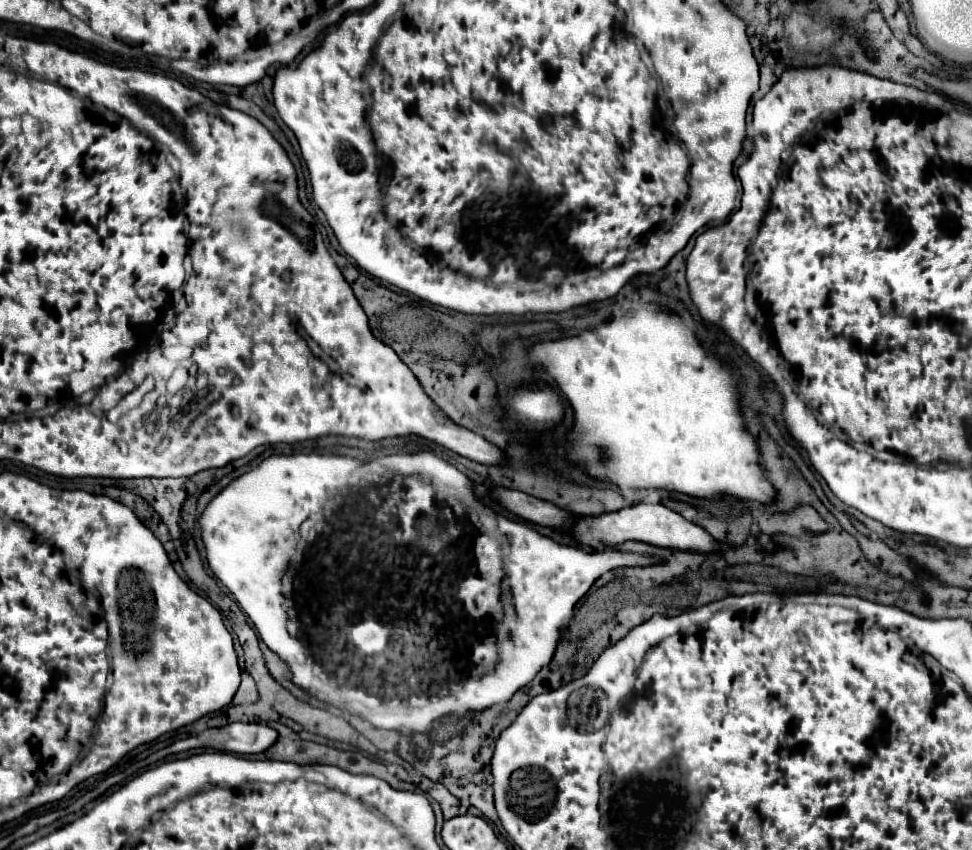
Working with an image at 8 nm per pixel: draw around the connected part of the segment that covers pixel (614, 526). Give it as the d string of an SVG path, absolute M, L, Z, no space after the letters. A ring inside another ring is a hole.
M636 504L630 508L622 508L618 512L600 514L592 518L580 518L572 526L572 534L588 544L588 546L614 546L624 540L638 540L662 548L676 548L676 550L690 550L700 554L714 554L714 550L722 550L722 544L714 540L702 526L692 524L690 520L682 518L678 512L662 506L662 504ZM578 524L578 526L576 526Z

